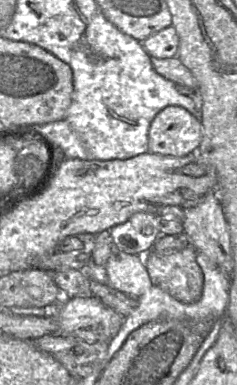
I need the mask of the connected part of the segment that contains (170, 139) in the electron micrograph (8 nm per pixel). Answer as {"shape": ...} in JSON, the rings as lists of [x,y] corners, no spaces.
{"shape":[[[167,106],[150,125],[149,152],[173,157],[194,156],[202,137],[199,115],[193,115],[180,106]]]}

